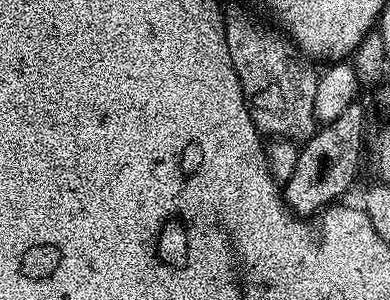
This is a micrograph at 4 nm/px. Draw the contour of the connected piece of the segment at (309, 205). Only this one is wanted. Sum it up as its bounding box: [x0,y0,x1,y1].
[283,105,366,217]

